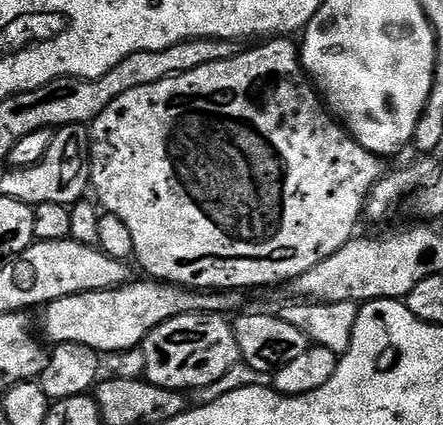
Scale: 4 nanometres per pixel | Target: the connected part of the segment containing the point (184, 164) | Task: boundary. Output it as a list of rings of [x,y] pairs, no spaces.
[[[272,37],[272,38],[269,38],[269,39],[268,39],[268,40],[267,40],[267,41],[264,41],[264,42],[261,42],[261,43],[260,43],[260,44],[259,44],[259,45],[256,45],[256,46],[260,46],[260,45],[261,45],[261,47],[256,47],[256,48],[254,48],[254,49],[253,49],[253,51],[244,51],[244,50],[241,50],[241,51],[240,51],[240,52],[239,52],[239,53],[238,53],[238,54],[237,54],[237,55],[235,55],[235,56],[234,56],[234,57],[230,57],[230,61],[214,61],[214,62],[213,62],[213,63],[211,63],[211,64],[210,64],[210,65],[201,65],[201,66],[200,66],[200,67],[199,67],[199,68],[198,68],[198,69],[190,69],[190,73],[182,73],[182,74],[181,74],[181,75],[175,75],[175,76],[174,76],[174,77],[166,77],[166,78],[165,78],[165,79],[163,79],[163,80],[162,80],[162,81],[154,81],[154,85],[142,85],[142,86],[140,86],[140,88],[139,88],[139,89],[130,89],[130,93],[122,93],[122,97],[118,97],[118,101],[110,101],[110,105],[106,105],[106,109],[102,109],[102,113],[101,113],[101,114],[100,114],[100,115],[99,115],[99,117],[97,117],[97,119],[94,119],[94,120],[92,120],[92,122],[91,122],[91,124],[90,124],[90,162],[91,162],[91,164],[92,164],[92,174],[91,174],[91,176],[90,176],[90,187],[91,187],[91,190],[92,190],[92,191],[93,191],[93,192],[94,192],[94,191],[95,191],[95,190],[96,190],[96,195],[97,195],[97,197],[96,197],[96,196],[95,196],[95,198],[96,198],[96,199],[97,199],[97,200],[98,200],[98,203],[99,203],[99,206],[100,206],[100,207],[101,207],[101,208],[103,208],[103,210],[104,210],[104,211],[105,211],[105,212],[107,212],[107,214],[110,214],[110,215],[113,215],[113,216],[114,216],[114,217],[118,217],[118,221],[122,221],[122,222],[124,222],[124,223],[125,223],[125,224],[126,224],[126,229],[130,229],[130,237],[131,237],[131,238],[132,238],[132,239],[133,239],[133,240],[134,240],[134,259],[135,259],[135,262],[137,262],[137,261],[138,261],[138,262],[140,262],[140,267],[141,267],[141,269],[142,269],[142,270],[144,270],[144,271],[145,271],[145,273],[146,273],[146,274],[148,274],[148,275],[145,275],[145,276],[148,276],[148,277],[151,277],[151,278],[152,278],[152,279],[153,279],[153,280],[156,280],[156,281],[159,281],[159,282],[161,282],[161,283],[170,283],[170,284],[173,284],[173,285],[191,285],[191,286],[192,286],[192,287],[193,287],[193,288],[196,288],[196,289],[236,289],[236,288],[232,288],[232,287],[268,287],[268,286],[270,286],[270,285],[271,285],[271,283],[284,283],[284,282],[285,282],[285,283],[284,283],[284,284],[287,284],[287,283],[288,283],[288,282],[289,282],[289,281],[291,281],[291,280],[293,280],[293,279],[296,279],[296,278],[298,278],[298,277],[299,277],[299,276],[300,276],[300,275],[301,275],[301,274],[302,274],[302,273],[306,273],[306,272],[307,272],[307,271],[309,271],[309,270],[310,270],[310,269],[314,269],[314,265],[318,265],[318,264],[319,264],[319,263],[320,263],[320,262],[322,262],[322,260],[323,260],[323,259],[325,259],[325,258],[326,258],[326,257],[330,257],[330,256],[331,256],[331,255],[333,255],[333,254],[334,254],[334,252],[335,252],[335,251],[340,251],[340,250],[341,250],[341,249],[342,249],[342,245],[346,245],[346,244],[347,244],[347,243],[348,243],[348,242],[349,242],[349,241],[351,241],[351,240],[352,240],[352,238],[354,238],[354,236],[355,236],[355,235],[356,235],[356,234],[357,234],[357,231],[356,231],[356,226],[358,226],[358,225],[359,225],[359,223],[360,223],[360,215],[361,215],[361,219],[362,219],[362,216],[363,216],[363,215],[364,215],[364,214],[365,214],[365,211],[366,211],[366,204],[367,204],[367,202],[368,202],[368,194],[369,194],[369,193],[371,193],[371,192],[372,192],[372,187],[373,187],[373,186],[374,186],[374,185],[375,185],[375,184],[376,184],[376,182],[377,182],[377,181],[379,181],[379,179],[381,179],[381,177],[382,177],[382,176],[383,176],[383,175],[384,175],[384,174],[385,174],[385,171],[386,171],[386,168],[384,168],[384,167],[383,167],[383,165],[382,165],[382,164],[380,164],[380,163],[383,163],[383,162],[382,162],[382,159],[381,159],[381,156],[379,156],[379,155],[372,155],[372,154],[370,154],[370,152],[368,152],[368,151],[367,151],[367,150],[366,150],[366,149],[362,149],[362,145],[358,145],[358,141],[357,141],[357,140],[356,140],[356,139],[353,139],[353,138],[352,138],[352,136],[351,136],[351,135],[349,135],[349,134],[348,134],[348,132],[347,132],[347,130],[345,130],[345,128],[344,128],[344,127],[343,127],[343,126],[341,126],[341,124],[340,124],[340,123],[339,123],[339,122],[337,122],[337,120],[336,120],[336,119],[335,119],[335,118],[333,118],[333,116],[332,116],[332,115],[331,115],[331,114],[330,114],[330,112],[329,112],[329,110],[328,110],[328,108],[327,108],[327,106],[325,106],[325,104],[324,104],[324,103],[323,103],[323,102],[322,102],[322,99],[321,99],[321,96],[320,96],[320,95],[319,95],[319,94],[318,94],[318,92],[317,92],[317,90],[316,90],[316,88],[315,88],[315,86],[313,86],[313,84],[312,84],[312,83],[311,83],[311,82],[310,82],[310,80],[309,80],[309,78],[308,78],[308,76],[307,76],[307,75],[305,75],[305,74],[304,74],[304,72],[303,72],[303,70],[302,70],[302,68],[301,68],[301,66],[300,66],[300,53],[299,53],[299,50],[298,50],[298,47],[297,47],[297,44],[296,44],[296,43],[295,43],[295,42],[294,42],[294,43],[293,43],[293,44],[292,44],[292,42],[293,42],[293,40],[292,40],[292,39],[291,39],[291,38],[288,38],[288,37]]]

